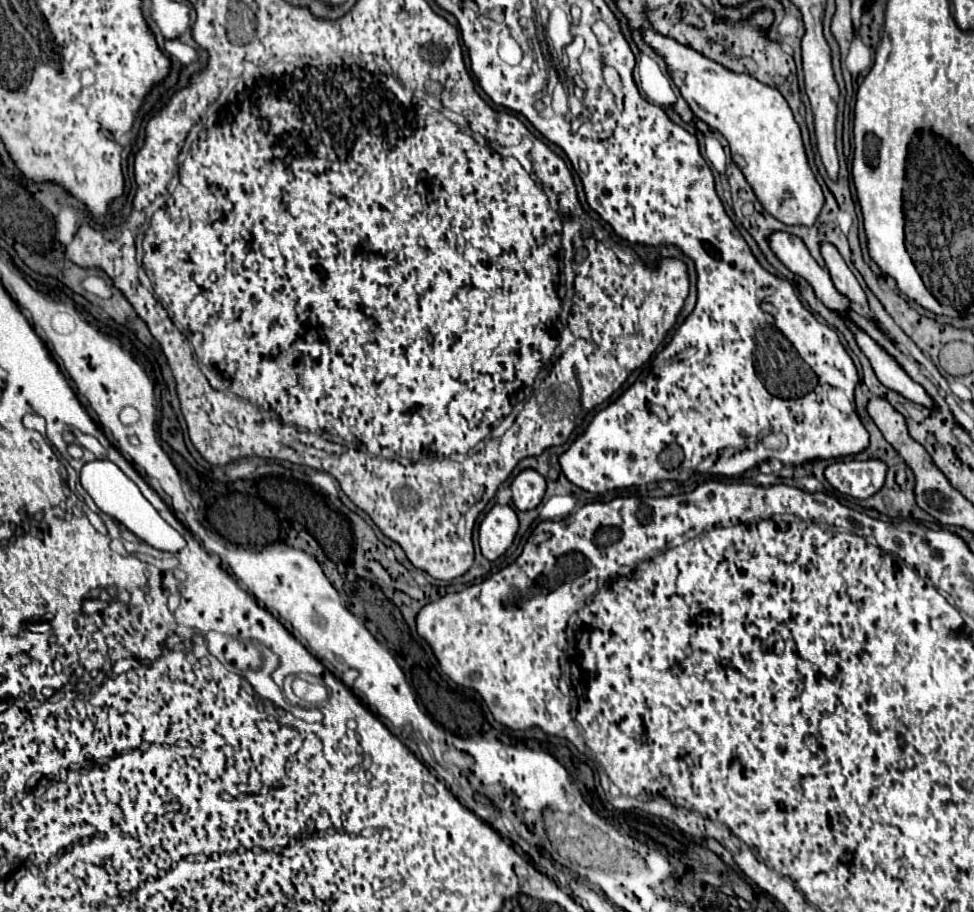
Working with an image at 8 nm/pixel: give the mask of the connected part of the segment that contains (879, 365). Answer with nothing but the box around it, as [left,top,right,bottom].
[846,320,932,408]

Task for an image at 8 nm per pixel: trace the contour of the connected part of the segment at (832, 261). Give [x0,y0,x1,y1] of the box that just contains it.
[820,242,866,306]

